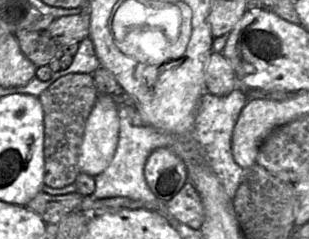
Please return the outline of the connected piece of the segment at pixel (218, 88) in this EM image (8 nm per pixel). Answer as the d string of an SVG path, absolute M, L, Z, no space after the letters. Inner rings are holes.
M212 52L205 68L205 88L213 95L224 96L235 90L237 77L227 59Z

